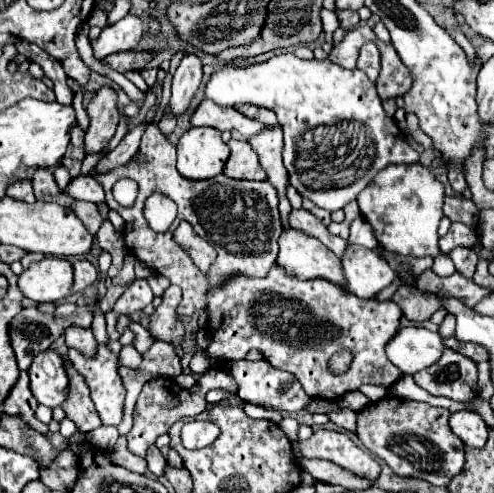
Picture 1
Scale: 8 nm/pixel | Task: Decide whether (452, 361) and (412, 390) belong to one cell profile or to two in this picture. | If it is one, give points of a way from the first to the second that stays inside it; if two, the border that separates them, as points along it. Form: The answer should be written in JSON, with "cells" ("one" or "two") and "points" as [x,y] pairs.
{"cells":"two","points":[[412,375],[415,384],[424,388],[429,394],[433,394],[434,397],[445,397],[457,402],[468,403]]}

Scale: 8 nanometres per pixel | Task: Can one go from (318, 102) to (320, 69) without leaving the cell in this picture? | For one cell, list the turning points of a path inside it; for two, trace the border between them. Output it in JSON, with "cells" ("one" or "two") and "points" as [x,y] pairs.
{"cells":"one","points":[[312,92]]}

